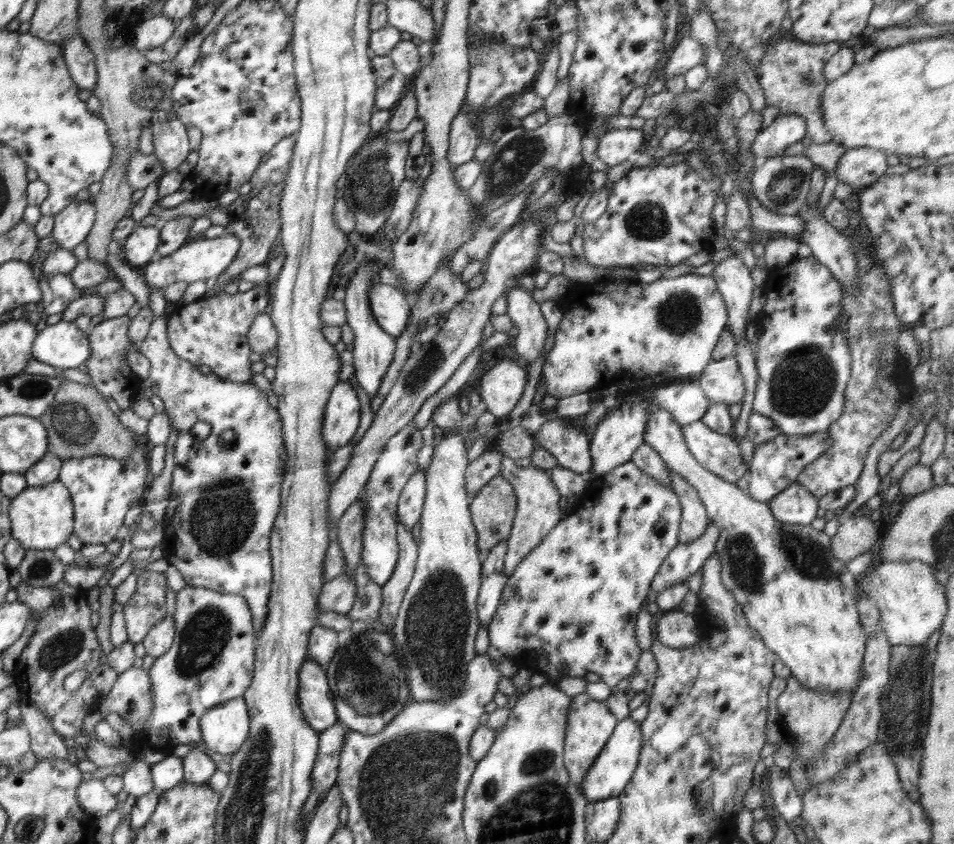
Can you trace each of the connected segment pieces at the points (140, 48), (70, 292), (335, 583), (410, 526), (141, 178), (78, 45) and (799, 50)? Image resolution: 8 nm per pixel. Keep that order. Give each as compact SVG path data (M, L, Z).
M156 16L145 20L132 33L130 46L138 52L148 52L150 49L160 47L174 35L176 21L166 16Z
M41 273L37 281L41 284L41 302L46 306L47 315L63 313L70 303L83 297L83 288L78 288L70 275Z
M340 574L326 581L318 596L318 606L322 611L347 613L356 601L356 580L353 576Z
M416 471L413 476L410 476L397 502L398 519L408 531L416 531L415 525L422 516L425 496L426 471Z
M140 149L131 156L129 170L127 170L127 181L138 190L145 189L148 184L158 182L165 174L163 164L153 152L142 154Z
M72 37L64 45L69 72L74 77L78 88L95 90L97 83L96 59L82 37Z
M787 35L778 36L766 49L766 55L756 68L759 85L762 87L767 107L778 107L782 115L800 115L806 120L807 136L816 144L831 141L831 134L824 127L822 109L820 109L821 92L828 81L824 78L823 68L842 44L838 41L826 44L810 44L792 40Z

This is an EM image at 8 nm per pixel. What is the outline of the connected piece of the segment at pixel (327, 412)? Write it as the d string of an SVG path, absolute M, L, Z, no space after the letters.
M340 381L330 393L324 409L322 438L330 453L346 447L360 424L360 401L354 387Z

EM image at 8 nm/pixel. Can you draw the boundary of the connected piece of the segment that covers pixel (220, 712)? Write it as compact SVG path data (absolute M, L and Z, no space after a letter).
M243 697L220 703L200 717L202 741L218 754L233 755L248 737L249 720Z

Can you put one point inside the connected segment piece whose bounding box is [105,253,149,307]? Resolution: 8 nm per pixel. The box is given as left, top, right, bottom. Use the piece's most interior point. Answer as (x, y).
(132, 281)

